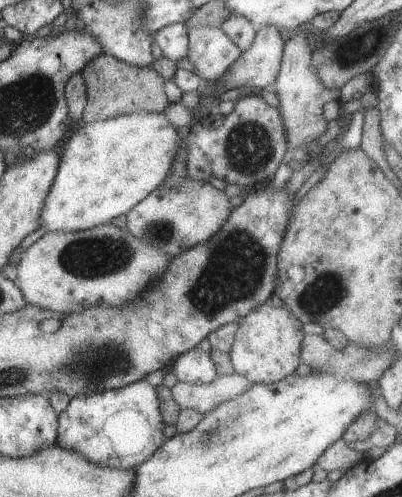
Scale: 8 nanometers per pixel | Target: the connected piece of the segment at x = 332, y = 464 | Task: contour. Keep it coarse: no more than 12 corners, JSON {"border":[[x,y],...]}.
{"border":[[341,438],[323,451],[316,464],[345,473],[364,455]]}

